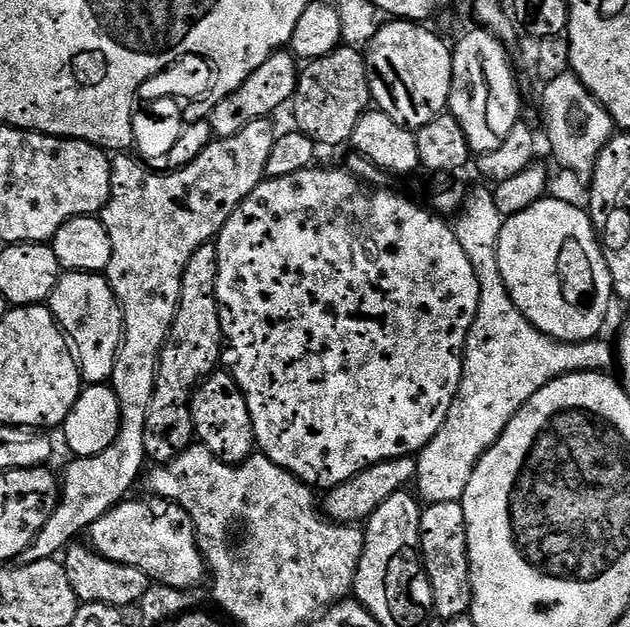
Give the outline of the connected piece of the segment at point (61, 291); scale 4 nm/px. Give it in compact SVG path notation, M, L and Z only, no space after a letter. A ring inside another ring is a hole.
M66 271L59 276L56 287L52 291L48 308L54 313L62 332L66 334L78 359L78 370L82 373L86 385L101 385L109 382L114 376L114 364L118 358L118 348L122 346L124 332L124 314L109 281L102 273L76 273Z

